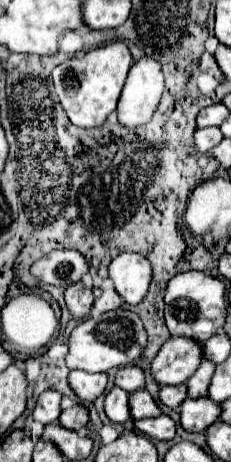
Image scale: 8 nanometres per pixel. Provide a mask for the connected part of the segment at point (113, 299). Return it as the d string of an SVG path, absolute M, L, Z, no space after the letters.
M106 288L106 290L102 290L102 292L96 296L96 300L94 300L94 308L96 308L98 312L116 310L116 308L120 308L120 304L122 304L120 294L118 294L114 288Z

